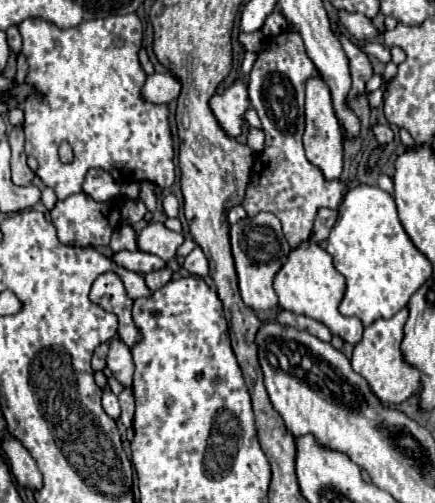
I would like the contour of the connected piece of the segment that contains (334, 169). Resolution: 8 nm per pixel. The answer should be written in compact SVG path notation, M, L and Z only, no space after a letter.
M310 78L306 82L306 130L304 130L304 150L308 162L320 168L324 178L338 180L344 170L344 146L342 146L342 128L336 118L332 96L322 78Z

